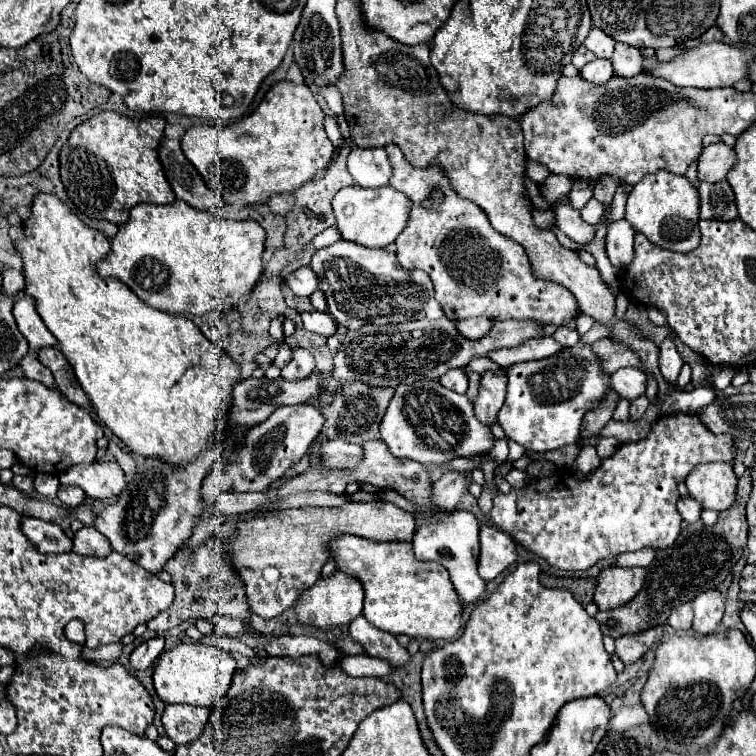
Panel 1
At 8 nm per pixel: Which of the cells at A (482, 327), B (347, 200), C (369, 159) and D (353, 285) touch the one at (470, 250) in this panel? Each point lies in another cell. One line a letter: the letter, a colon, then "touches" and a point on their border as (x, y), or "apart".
A: touches (476, 316)
B: touches (410, 209)
C: touches (389, 163)
D: touches (427, 275)

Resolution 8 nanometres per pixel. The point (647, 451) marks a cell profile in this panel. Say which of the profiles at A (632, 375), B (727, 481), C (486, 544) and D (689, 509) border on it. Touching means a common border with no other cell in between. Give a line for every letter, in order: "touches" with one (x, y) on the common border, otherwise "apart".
A: apart
B: touches (706, 462)
C: touches (505, 532)
D: touches (677, 509)

